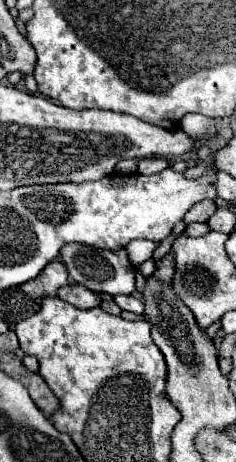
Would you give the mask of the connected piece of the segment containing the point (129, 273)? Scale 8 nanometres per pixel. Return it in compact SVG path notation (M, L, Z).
M66 245L60 253L70 279L78 285L84 285L86 289L94 293L110 293L110 295L130 295L134 293L134 283L136 283L136 269L128 259L128 253L124 249L120 251L106 251L106 249L96 249L88 245Z

